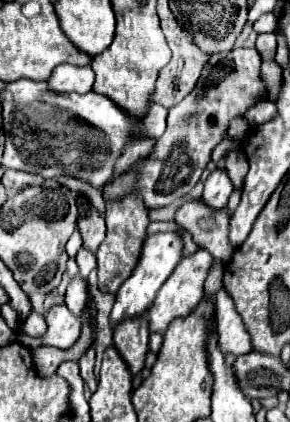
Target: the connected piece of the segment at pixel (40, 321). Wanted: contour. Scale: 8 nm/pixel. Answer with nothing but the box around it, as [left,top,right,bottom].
[24,313,46,337]

